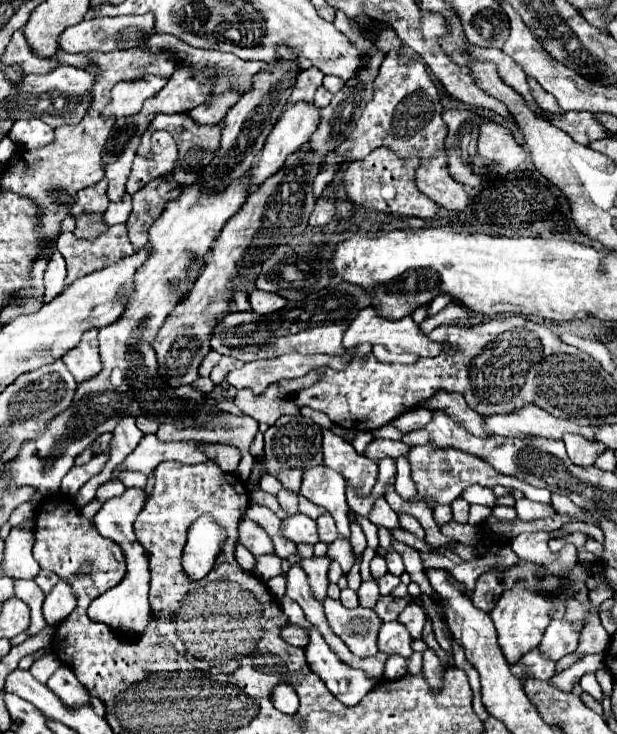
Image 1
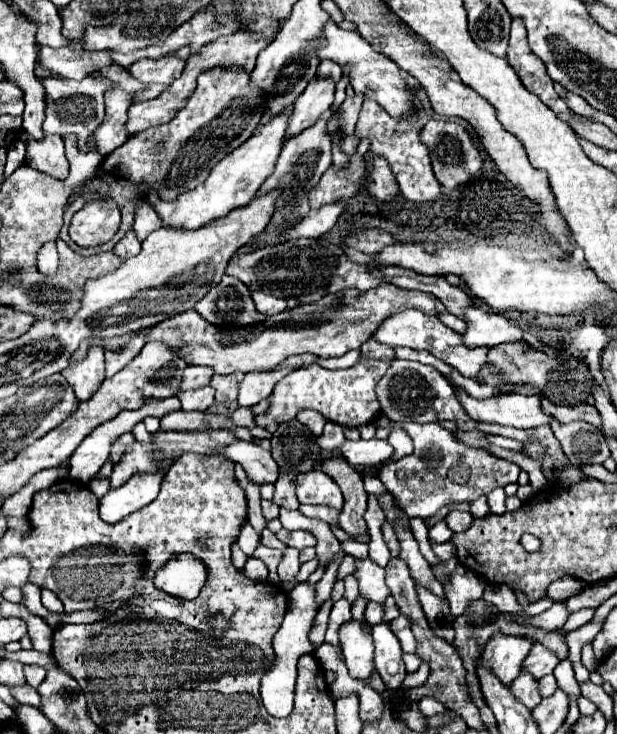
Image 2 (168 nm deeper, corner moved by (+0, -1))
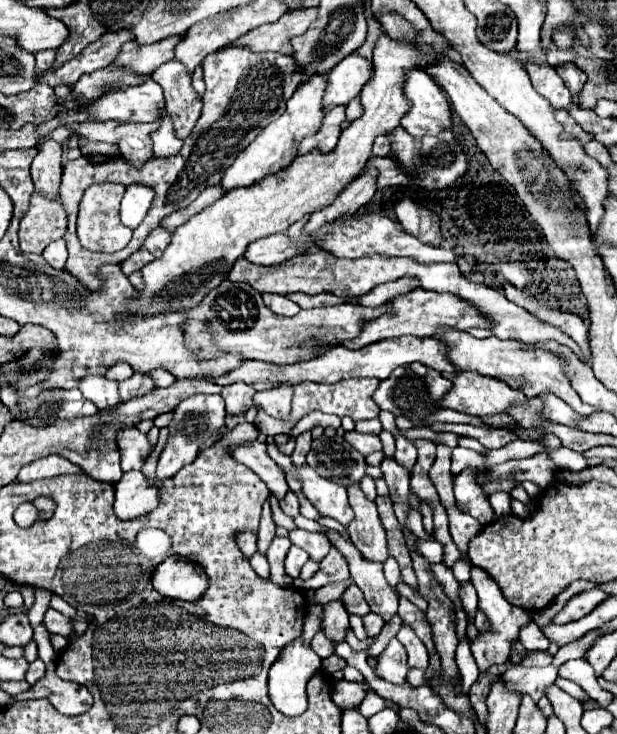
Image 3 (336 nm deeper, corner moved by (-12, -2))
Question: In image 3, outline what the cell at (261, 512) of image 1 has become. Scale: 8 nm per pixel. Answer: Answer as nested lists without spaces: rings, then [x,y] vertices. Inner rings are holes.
[[[274,538],[266,552],[266,558],[270,562],[270,580],[282,586],[292,586],[292,578],[284,572],[284,556],[288,554],[290,544],[292,542],[288,538]]]

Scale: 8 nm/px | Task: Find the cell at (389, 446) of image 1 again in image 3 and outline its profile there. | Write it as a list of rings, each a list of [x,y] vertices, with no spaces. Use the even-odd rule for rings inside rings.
[[[346,432],[344,438],[352,448],[356,448],[360,454],[372,454],[376,450],[382,450],[382,442],[376,434],[360,434],[360,432]]]

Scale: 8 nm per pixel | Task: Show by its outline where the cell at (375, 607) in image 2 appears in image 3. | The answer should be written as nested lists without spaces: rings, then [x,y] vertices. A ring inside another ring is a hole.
[[[374,612],[366,614],[366,616],[362,618],[362,622],[364,622],[364,628],[366,628],[368,638],[378,636],[378,634],[380,634],[380,630],[382,630],[382,626],[384,626],[384,620],[380,620],[380,616],[374,616]]]

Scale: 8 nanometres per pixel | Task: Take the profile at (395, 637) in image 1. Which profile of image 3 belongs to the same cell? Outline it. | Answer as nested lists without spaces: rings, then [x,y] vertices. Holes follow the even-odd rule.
[[[392,638],[388,648],[378,656],[378,662],[376,662],[376,676],[386,680],[386,682],[392,682],[392,684],[404,684],[406,682],[406,672],[408,672],[408,662],[406,662],[406,652],[404,652],[404,646]]]

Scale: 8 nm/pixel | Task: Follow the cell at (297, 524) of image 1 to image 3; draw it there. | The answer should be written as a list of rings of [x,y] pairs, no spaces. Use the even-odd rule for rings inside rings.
[[[292,530],[290,532],[290,540],[292,544],[304,548],[312,560],[320,562],[328,552],[330,552],[330,542],[324,534],[320,532],[306,532],[306,530]]]

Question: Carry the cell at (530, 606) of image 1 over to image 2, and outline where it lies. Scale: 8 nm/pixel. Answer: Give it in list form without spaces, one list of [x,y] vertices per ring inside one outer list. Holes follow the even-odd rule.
[[[494,633],[484,647],[484,665],[490,667],[502,683],[512,683],[532,647],[532,639],[522,635]]]

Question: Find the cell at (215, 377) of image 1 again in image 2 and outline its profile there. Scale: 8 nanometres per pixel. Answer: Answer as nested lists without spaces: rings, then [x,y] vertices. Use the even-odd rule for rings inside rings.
[[[230,373],[230,375],[214,375],[210,385],[216,389],[216,403],[232,403],[238,395],[238,383],[244,375]]]

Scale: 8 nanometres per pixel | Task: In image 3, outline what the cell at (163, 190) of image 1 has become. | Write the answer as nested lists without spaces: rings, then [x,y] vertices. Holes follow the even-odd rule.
[[[140,248],[140,250],[138,250],[138,252],[134,252],[128,260],[124,260],[120,266],[122,266],[124,274],[126,274],[126,276],[130,276],[132,272],[140,270],[142,266],[146,266],[146,264],[148,264],[148,262],[152,262],[152,260],[154,260],[154,256],[152,256],[148,250]]]

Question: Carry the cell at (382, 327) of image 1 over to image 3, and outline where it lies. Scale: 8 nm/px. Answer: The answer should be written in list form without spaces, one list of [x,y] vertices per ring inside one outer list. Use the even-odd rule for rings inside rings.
[[[448,328],[448,330],[440,332],[436,338],[446,340],[448,358],[460,370],[470,370],[470,372],[478,372],[488,378],[496,378],[496,380],[508,384],[512,390],[522,392],[528,398],[538,396],[540,392],[548,390],[548,392],[556,394],[560,400],[564,400],[574,412],[578,412],[582,416],[598,412],[598,408],[592,408],[580,400],[580,396],[576,394],[576,390],[570,384],[570,376],[566,374],[564,362],[558,356],[554,356],[542,348],[534,348],[520,340],[500,340],[496,336],[478,340],[478,338],[468,336],[466,332],[456,332],[456,328]]]

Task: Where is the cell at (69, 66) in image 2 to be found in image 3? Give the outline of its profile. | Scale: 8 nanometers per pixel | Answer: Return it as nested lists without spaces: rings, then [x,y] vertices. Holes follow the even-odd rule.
[[[168,38],[168,40],[162,40],[162,42],[156,42],[156,44],[134,44],[134,42],[126,42],[118,54],[118,58],[112,62],[114,66],[120,64],[120,66],[126,66],[126,68],[132,68],[136,72],[142,72],[142,74],[150,74],[154,72],[158,66],[162,66],[164,62],[172,60],[174,56],[174,48],[178,42],[182,42],[182,38]]]

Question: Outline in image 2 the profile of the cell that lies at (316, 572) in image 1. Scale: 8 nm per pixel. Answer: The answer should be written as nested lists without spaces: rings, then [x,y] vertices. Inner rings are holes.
[[[304,581],[298,583],[292,591],[290,591],[290,605],[288,605],[288,613],[280,625],[280,629],[274,635],[274,653],[276,653],[276,661],[274,665],[266,671],[266,675],[262,677],[262,703],[266,707],[266,711],[274,717],[288,717],[290,711],[294,709],[294,685],[296,685],[296,661],[300,655],[304,653],[314,653],[316,645],[310,641],[310,631],[314,625],[314,617],[318,613],[318,603],[316,603],[316,591],[314,585]]]

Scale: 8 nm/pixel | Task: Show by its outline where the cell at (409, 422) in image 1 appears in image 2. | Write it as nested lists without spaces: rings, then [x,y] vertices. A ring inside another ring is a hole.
[[[391,421],[389,427],[378,427],[376,437],[383,440],[388,439],[390,429],[393,427],[402,428],[410,435],[410,439],[414,441],[414,453],[384,465],[378,473],[378,477],[386,485],[388,493],[398,501],[400,509],[410,519],[418,517],[422,521],[428,521],[440,509],[444,509],[452,503],[470,503],[470,501],[494,491],[496,487],[506,487],[508,483],[518,479],[518,473],[512,473],[512,469],[518,469],[514,463],[510,463],[506,459],[498,459],[484,449],[466,447],[464,443],[456,441],[454,435],[450,431],[446,431],[444,427],[440,427],[438,423],[420,424]],[[462,465],[468,473],[460,473],[460,475],[454,475],[452,479],[448,479],[450,469],[452,467],[458,469]]]

